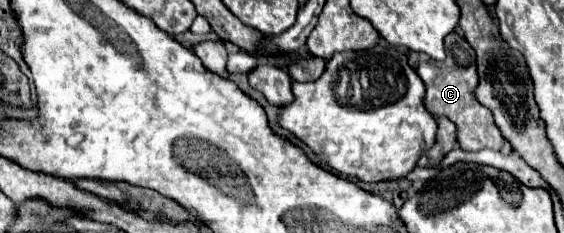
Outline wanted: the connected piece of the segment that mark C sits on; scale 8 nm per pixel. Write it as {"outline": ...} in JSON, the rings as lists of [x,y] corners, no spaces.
{"outline":[[[458,32],[448,34],[446,42],[450,42],[450,48],[448,48],[446,60],[442,60],[442,62],[436,62],[424,54],[408,52],[410,66],[418,72],[418,76],[426,84],[426,100],[424,100],[426,110],[436,118],[448,118],[456,124],[458,144],[462,150],[478,152],[478,150],[490,148],[490,150],[498,150],[502,154],[510,154],[512,144],[502,136],[502,132],[494,124],[492,112],[486,106],[482,106],[474,96],[474,90],[478,86],[478,70],[476,70],[474,58],[468,64],[464,64],[466,60],[460,58],[460,52],[466,48],[466,42],[462,40],[462,36]]]}

